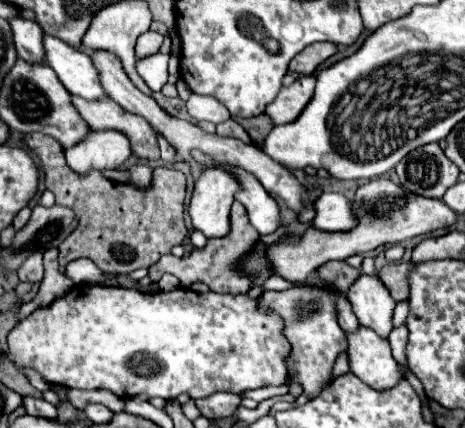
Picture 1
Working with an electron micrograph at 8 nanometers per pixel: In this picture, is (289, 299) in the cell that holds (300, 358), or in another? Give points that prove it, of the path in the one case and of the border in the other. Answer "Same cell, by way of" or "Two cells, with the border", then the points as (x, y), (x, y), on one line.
Same cell, by way of (293, 329)

